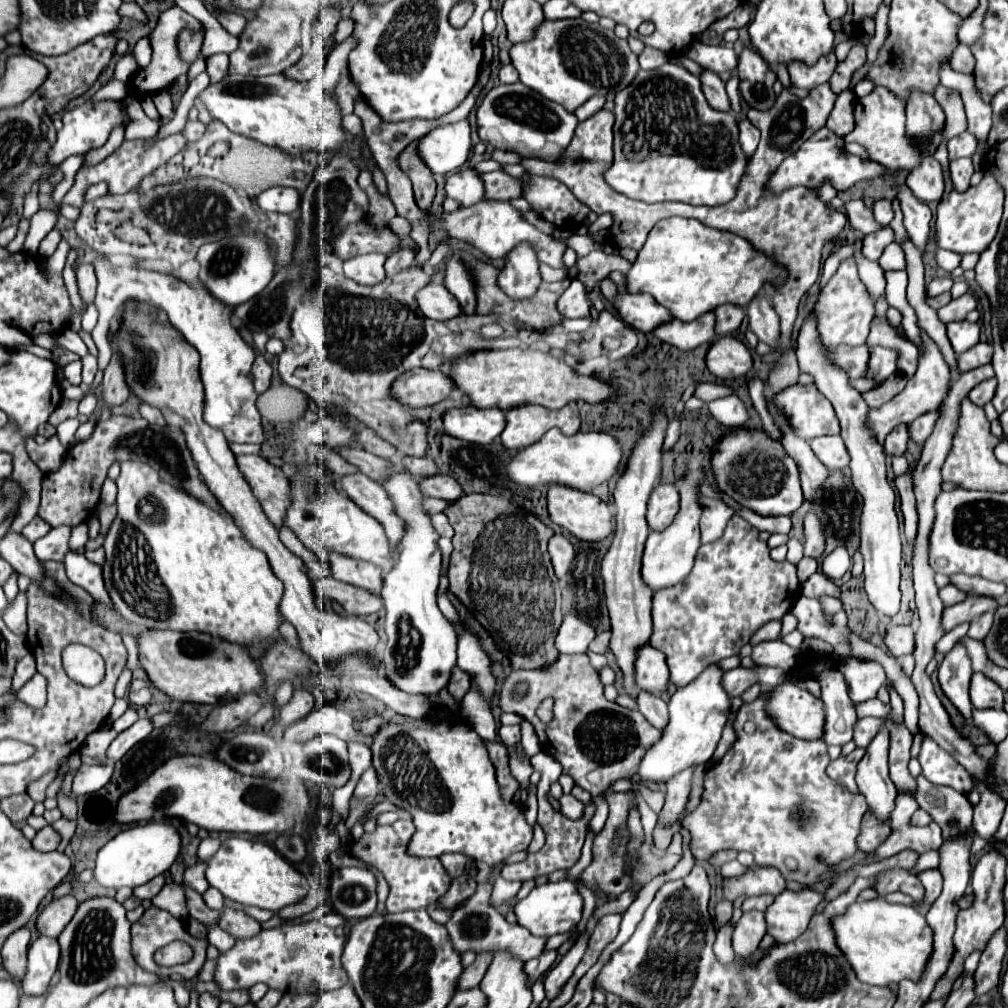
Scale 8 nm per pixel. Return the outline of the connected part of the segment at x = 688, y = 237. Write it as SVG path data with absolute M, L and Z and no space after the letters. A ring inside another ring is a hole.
M670 217L670 219L660 221L650 231L646 245L638 253L638 259L628 273L626 285L630 293L650 293L662 307L670 311L670 315L674 315L674 319L694 321L702 313L714 311L722 303L734 303L738 307L748 307L748 303L758 295L758 291L766 283L778 285L782 283L782 279L786 279L786 269L774 267L774 263L770 263L770 259L766 259L762 251L754 251L754 247L750 247L746 239L734 233L704 227L696 219Z

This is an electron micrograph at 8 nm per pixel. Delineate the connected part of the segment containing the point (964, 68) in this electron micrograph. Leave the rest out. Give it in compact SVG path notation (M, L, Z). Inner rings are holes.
M959 43L951 56L950 66L955 71L972 74L975 67L975 58L971 49Z

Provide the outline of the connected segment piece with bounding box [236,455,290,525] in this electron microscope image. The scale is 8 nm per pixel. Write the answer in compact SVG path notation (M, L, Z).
M236 455L236 465L274 525L284 525L284 511L290 507L290 481L260 455Z

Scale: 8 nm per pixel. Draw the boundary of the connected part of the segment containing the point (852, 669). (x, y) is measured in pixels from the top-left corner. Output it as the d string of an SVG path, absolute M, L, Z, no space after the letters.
M844 659L840 663L842 675L846 675L846 685L850 691L850 699L854 703L862 703L874 699L878 689L886 681L886 673L882 665L864 659Z

